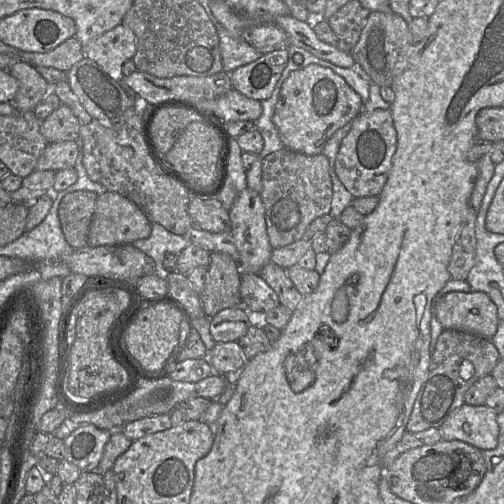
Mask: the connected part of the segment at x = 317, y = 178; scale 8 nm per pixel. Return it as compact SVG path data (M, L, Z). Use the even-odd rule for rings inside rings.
M284 147L264 158L260 197L272 249L303 239L305 231L316 218L329 215L333 198L329 171L330 162L323 154L308 156Z

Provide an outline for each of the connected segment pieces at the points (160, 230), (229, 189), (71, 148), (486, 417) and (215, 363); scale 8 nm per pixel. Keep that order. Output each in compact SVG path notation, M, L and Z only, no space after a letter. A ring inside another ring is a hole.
M151 223L150 236L136 240L132 244L150 256L157 265L162 265L166 253L178 255L191 242L187 237L172 233L158 223Z
M232 137L227 178L219 196L220 201L228 211L237 196L248 188L247 170L242 163L241 155L242 150L238 145L237 140L235 137Z
M61 141L49 143L36 165L36 170L60 171L75 166L79 155L79 147L76 141Z
M463 404L450 414L439 429L444 440L463 441L480 450L495 449L498 445L497 413L485 404Z
M225 342L216 343L215 346L210 350L206 358L196 358L196 359L206 359L214 368L214 371L219 375L236 375L238 374L247 360L243 356L241 346L238 342Z

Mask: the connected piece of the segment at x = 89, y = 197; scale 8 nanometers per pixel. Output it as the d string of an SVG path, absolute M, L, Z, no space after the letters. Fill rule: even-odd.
M77 190L66 194L60 202L58 217L61 229L75 250L87 246L97 197L95 192Z

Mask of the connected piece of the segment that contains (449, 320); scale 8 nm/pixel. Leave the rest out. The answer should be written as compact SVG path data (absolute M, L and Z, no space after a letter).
M450 292L434 302L444 329L474 334L491 340L497 331L497 307L484 292Z

